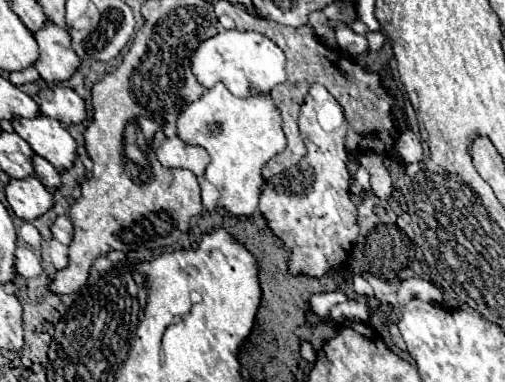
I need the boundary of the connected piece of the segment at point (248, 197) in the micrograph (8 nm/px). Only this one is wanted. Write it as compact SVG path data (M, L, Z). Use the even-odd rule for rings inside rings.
M225 84L205 90L197 102L191 102L177 120L177 136L187 144L205 148L211 164L205 178L217 186L221 200L219 206L235 216L251 216L257 212L261 196L261 170L263 166L287 146L283 132L283 118L271 94L259 92L247 98L237 98Z

